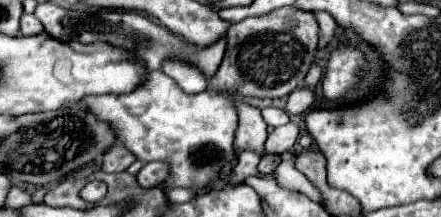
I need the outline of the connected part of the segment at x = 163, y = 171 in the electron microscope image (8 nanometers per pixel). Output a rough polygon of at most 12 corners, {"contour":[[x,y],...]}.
{"contour":[[146,163],[136,175],[144,189],[168,179],[168,165]]}

